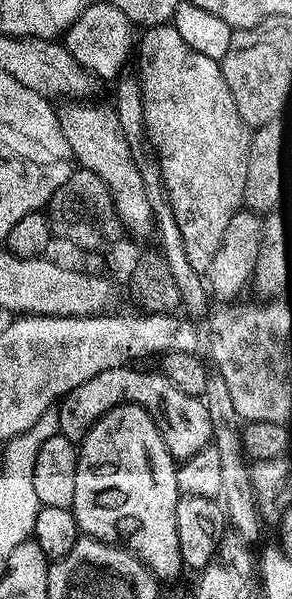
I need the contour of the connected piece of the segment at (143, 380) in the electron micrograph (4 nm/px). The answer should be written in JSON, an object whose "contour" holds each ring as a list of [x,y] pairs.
{"contour":[[[114,367],[110,371],[102,371],[102,375],[94,375],[94,379],[86,379],[86,383],[82,383],[78,387],[74,387],[74,391],[70,391],[65,397],[61,397],[58,402],[58,410],[60,409],[60,429],[59,436],[70,439],[73,443],[79,443],[84,440],[84,436],[90,431],[90,427],[102,415],[106,415],[115,405],[141,405],[150,415],[150,419],[154,419],[154,423],[158,427],[158,431],[162,435],[162,443],[166,443],[166,447],[170,451],[170,455],[177,462],[184,461],[190,455],[194,455],[202,450],[213,440],[214,422],[208,414],[208,409],[203,405],[200,397],[191,397],[182,391],[178,391],[178,387],[174,387],[174,383],[170,383],[170,379],[166,379],[163,373],[153,371],[147,373],[146,370],[140,369],[144,367]]]}

